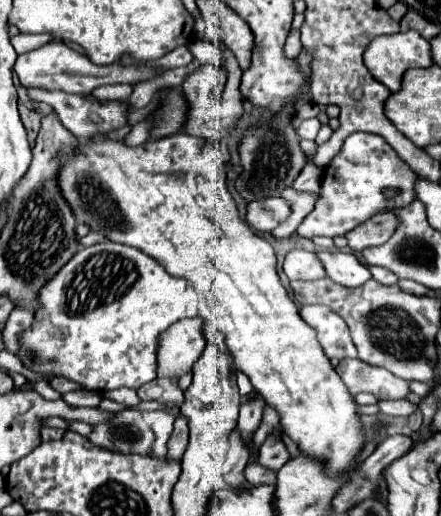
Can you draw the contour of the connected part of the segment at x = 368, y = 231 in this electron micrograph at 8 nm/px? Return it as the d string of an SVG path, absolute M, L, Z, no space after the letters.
M377 213L375 217L367 219L363 225L349 231L345 237L353 251L363 251L365 247L383 245L397 229L399 219L395 213Z

